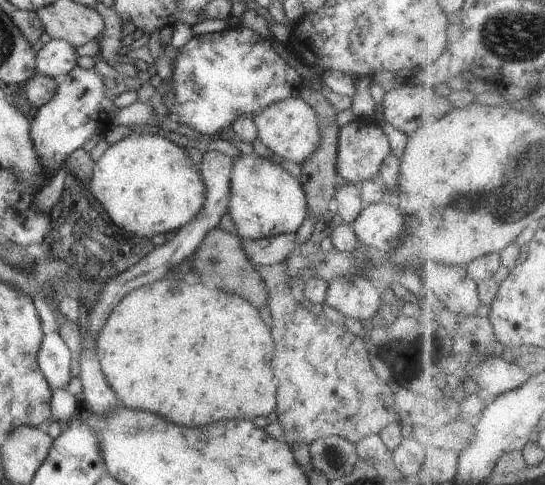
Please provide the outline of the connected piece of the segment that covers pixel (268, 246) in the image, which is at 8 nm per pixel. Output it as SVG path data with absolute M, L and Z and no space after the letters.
M282 234L262 239L242 239L246 257L255 266L271 266L298 252L295 234Z

